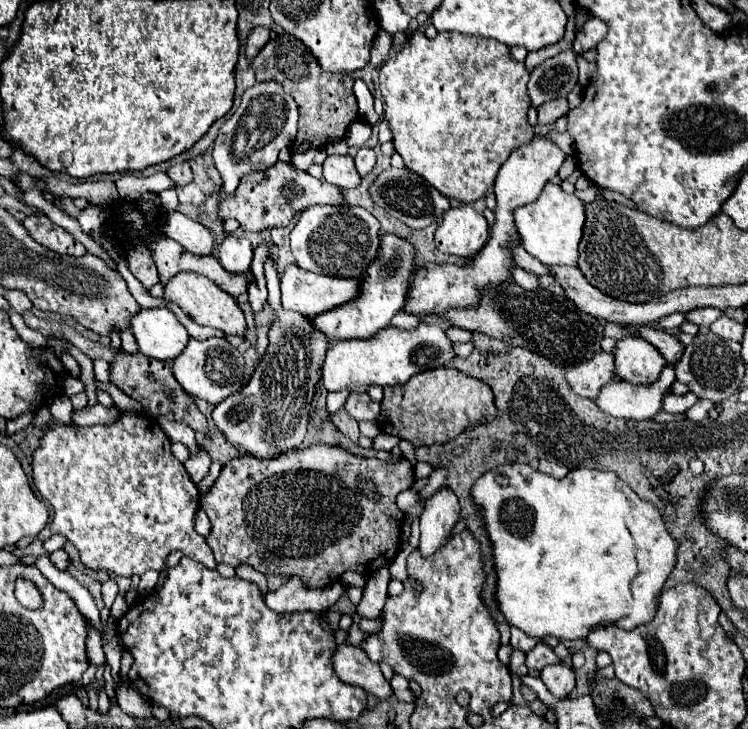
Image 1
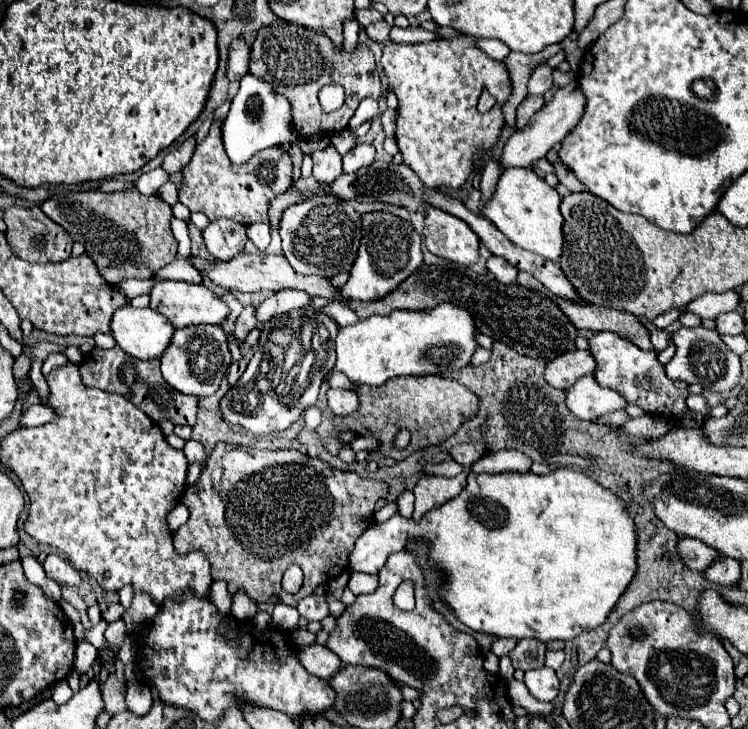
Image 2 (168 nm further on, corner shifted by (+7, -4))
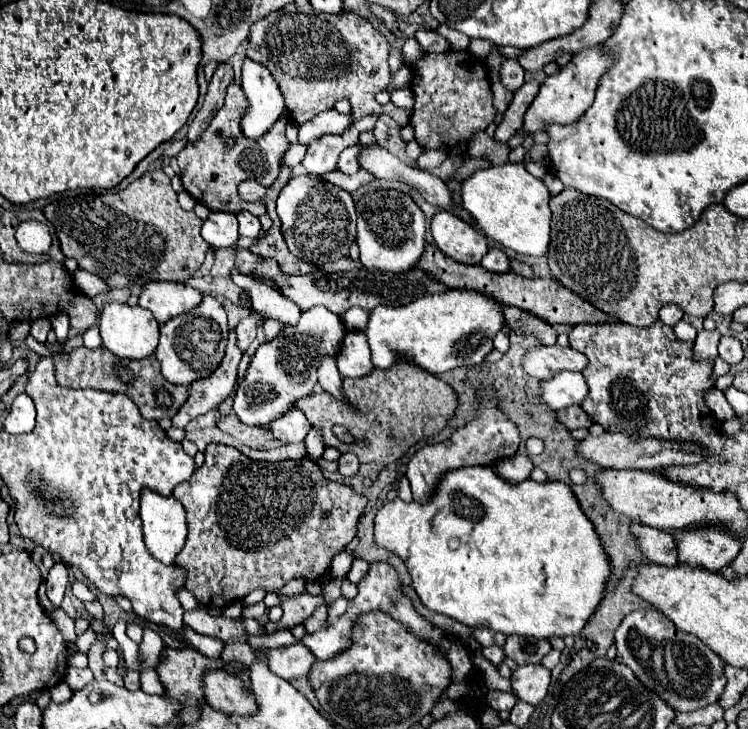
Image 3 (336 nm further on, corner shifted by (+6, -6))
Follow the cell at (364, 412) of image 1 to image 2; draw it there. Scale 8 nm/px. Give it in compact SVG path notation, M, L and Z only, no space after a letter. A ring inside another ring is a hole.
M327 390L327 400L329 400L329 408L333 410L335 416L349 416L351 412L355 412L355 408L359 408L359 398L355 392L349 390Z

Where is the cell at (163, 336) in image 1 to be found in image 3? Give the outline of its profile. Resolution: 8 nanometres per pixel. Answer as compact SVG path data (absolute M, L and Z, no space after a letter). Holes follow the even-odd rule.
M118 302L104 304L104 308L100 312L98 328L100 328L100 336L102 336L102 346L120 358L140 360L140 358L154 354L154 350L158 346L158 322L154 320L152 314L148 314L148 310L144 310L140 306L132 308L128 304L118 304Z

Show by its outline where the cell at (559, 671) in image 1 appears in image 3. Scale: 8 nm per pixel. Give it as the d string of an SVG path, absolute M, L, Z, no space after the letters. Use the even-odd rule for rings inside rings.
M528 664L528 666L518 666L512 676L512 692L516 692L518 700L524 700L532 706L538 706L550 686L550 670L544 668L542 664Z

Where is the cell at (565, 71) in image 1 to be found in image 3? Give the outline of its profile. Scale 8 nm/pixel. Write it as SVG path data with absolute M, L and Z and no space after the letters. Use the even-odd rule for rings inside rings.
M502 60L500 64L500 82L504 84L506 90L514 92L520 88L520 84L524 84L524 70L516 60Z

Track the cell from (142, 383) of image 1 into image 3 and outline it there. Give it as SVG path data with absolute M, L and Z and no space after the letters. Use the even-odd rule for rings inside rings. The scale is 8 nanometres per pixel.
M26 338L24 344L36 352L38 356L50 356L54 362L54 370L56 370L56 380L60 386L78 390L78 388L94 388L94 390L104 390L104 392L122 392L128 394L134 404L140 408L140 414L146 420L162 420L162 418L172 418L172 414L178 412L178 408L186 402L188 398L188 390L186 386L172 386L162 374L160 374L160 364L156 362L154 356L148 356L144 360L124 360L118 358L114 354L110 354L106 348L74 348L72 352L56 352L52 354L52 350L40 342L36 342L34 338Z

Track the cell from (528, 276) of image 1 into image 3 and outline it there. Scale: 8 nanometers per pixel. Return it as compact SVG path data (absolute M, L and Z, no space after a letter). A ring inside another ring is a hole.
M492 246L492 248L486 252L486 256L482 258L480 264L482 264L486 270L490 270L490 272L508 272L508 270L510 270L508 256L506 256L504 250L498 248L498 246Z

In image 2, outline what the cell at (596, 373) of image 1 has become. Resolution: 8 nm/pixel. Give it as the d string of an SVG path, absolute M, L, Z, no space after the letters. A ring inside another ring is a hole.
M571 350L561 356L557 356L551 364L545 368L545 380L559 390L571 388L579 376L587 376L595 372L595 360L585 350Z

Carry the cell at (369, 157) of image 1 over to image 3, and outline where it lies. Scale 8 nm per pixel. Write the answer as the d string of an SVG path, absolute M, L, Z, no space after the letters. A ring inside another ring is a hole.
M352 146L348 150L342 150L342 154L338 158L338 164L336 164L336 170L342 172L342 174L356 174L358 168L360 168L356 154L358 154L356 146Z

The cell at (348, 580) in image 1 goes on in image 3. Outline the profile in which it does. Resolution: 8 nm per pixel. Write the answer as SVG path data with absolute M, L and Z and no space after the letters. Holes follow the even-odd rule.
M300 577L292 579L284 587L282 587L280 590L277 590L275 593L278 596L294 596L296 594L303 594L304 592L306 592L305 580Z

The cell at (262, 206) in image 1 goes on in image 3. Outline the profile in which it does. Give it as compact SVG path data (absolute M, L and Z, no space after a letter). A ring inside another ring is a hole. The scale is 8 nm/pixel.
M232 80L232 84L226 90L224 106L216 112L216 116L212 118L212 122L204 130L204 134L200 134L200 138L196 142L190 142L176 156L176 160L178 160L184 188L190 192L190 196L194 196L198 202L206 204L210 210L222 210L222 212L248 210L254 216L260 216L262 212L266 212L266 204L262 200L258 200L258 202L242 200L238 194L238 184L244 180L256 180L264 188L272 186L272 182L276 180L276 176L280 172L280 158L288 148L288 140L284 136L288 118L274 122L272 130L268 130L268 134L264 138L252 140L252 138L244 138L240 132L240 114L244 114L246 108L248 108L248 102L244 98L244 92L242 92L240 84L236 84L236 80ZM226 138L234 138L236 144L232 148L226 148Z

